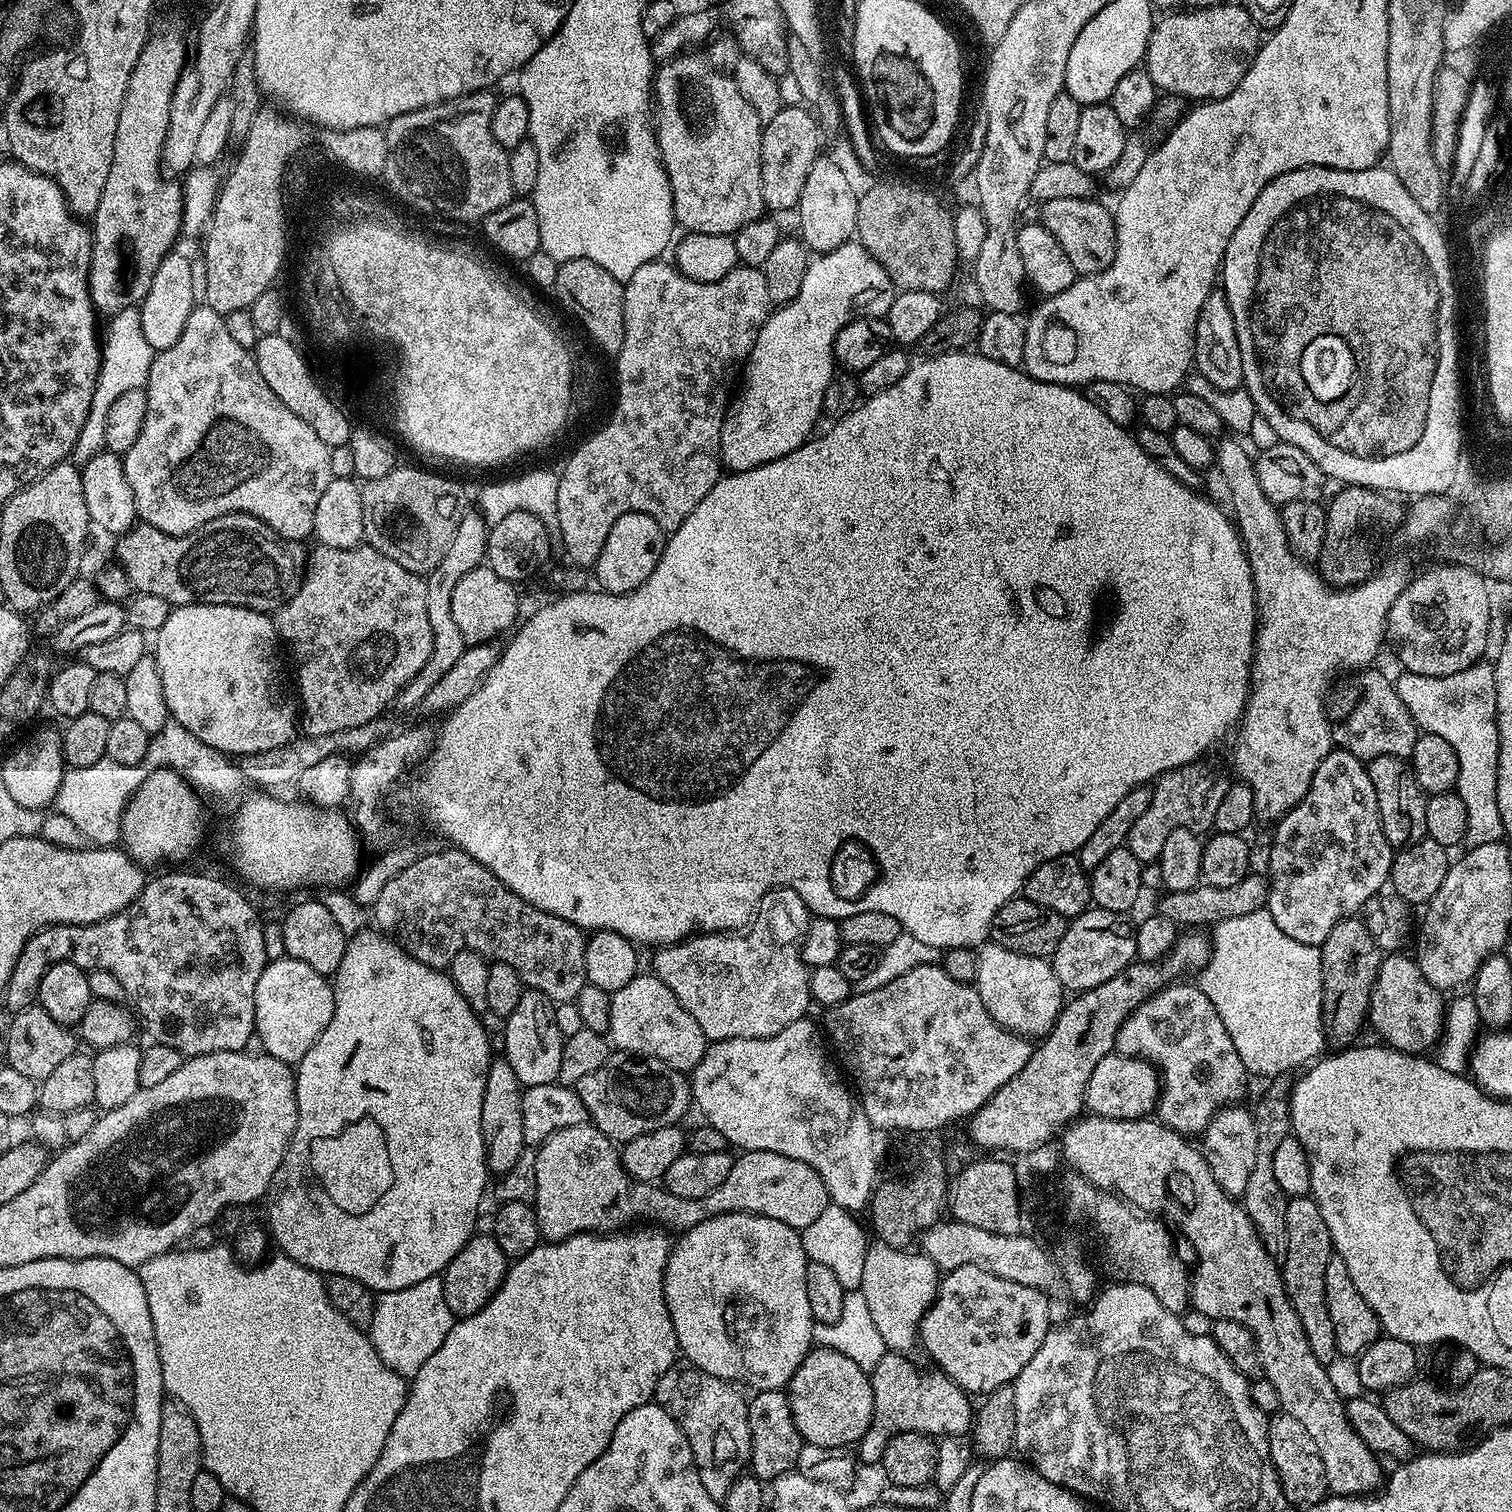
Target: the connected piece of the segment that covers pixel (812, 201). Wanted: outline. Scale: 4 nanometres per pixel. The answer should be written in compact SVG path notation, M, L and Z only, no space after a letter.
M817 158L814 166L810 166L810 174L806 174L806 186L802 186L802 198L798 205L798 236L804 241L805 248L823 254L849 243L856 236L858 204L857 194L850 188L841 167L830 158Z

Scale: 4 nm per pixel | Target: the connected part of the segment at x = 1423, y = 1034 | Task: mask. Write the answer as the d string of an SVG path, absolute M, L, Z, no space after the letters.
M1385 955L1370 994L1367 1023L1381 1036L1383 1043L1400 1052L1424 1054L1435 1049L1444 1031L1446 1000L1441 989L1430 986L1411 955Z

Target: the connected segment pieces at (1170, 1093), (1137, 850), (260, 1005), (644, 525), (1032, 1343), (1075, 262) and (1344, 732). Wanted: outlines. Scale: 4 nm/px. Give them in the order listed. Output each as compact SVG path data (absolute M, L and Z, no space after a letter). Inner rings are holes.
M1173 982L1168 987L1162 989L1160 992L1155 992L1150 998L1146 998L1146 1002L1142 1002L1142 1006L1138 1006L1126 1018L1126 1022L1122 1022L1122 1026L1116 1035L1115 1051L1122 1056L1131 1056L1148 1061L1153 1064L1156 1071L1160 1074L1162 1081L1160 1085L1160 1098L1158 1101L1158 1119L1161 1124L1166 1125L1168 1128L1173 1128L1175 1132L1189 1138L1196 1138L1203 1133L1207 1128L1208 1123L1212 1117L1225 1106L1235 1105L1248 1092L1248 1083L1250 1077L1246 1066L1242 1066L1242 1058L1238 1058L1238 1050L1234 1050L1234 1042L1230 1038L1230 1034L1226 1034L1226 1026L1222 1026L1222 1018L1218 1018L1218 1010L1214 1010L1214 1002L1210 1002L1210 998L1206 998L1206 994L1195 983L1180 984L1184 982Z
M1201 758L1156 777L1150 806L1146 814L1134 822L1126 845L1130 854L1134 854L1141 864L1159 861L1166 838L1177 828L1185 827L1186 830L1204 834L1213 827L1214 814L1218 814L1218 806L1222 806L1222 798L1226 798L1228 793L1230 777L1218 765L1207 764L1206 761Z
M269 959L262 970L262 978L258 978L258 990L254 994L256 1036L258 1044L260 1040L259 1047L267 1055L295 1066L306 1054L306 1050L318 1042L322 1030L330 1026L330 1018L334 1018L336 989L329 977L318 974L318 970L310 970L306 962L279 959Z
M631 512L622 514L614 526L610 526L610 534L606 534L606 546L602 546L602 554L598 554L594 565L594 580L601 589L621 596L633 592L658 566L664 553L666 533L664 529L650 518L648 512ZM596 572L596 574L595 574Z
M958 1266L941 1275L936 1297L920 1322L918 1340L922 1348L932 1355L936 1363L933 1365L947 1374L963 1392L987 1394L1015 1382L1018 1374L1026 1370L1030 1358L1038 1354L1038 1346L1042 1346L1049 1328L1054 1324L1048 1300L1045 1293L1022 1286L1022 1282L998 1278L998 1274L990 1274L990 1270L982 1270L978 1266Z
M1054 198L1053 200L1043 201L1040 208L1039 223L1043 224L1046 230L1050 230L1050 234L1054 234L1054 238L1058 238L1058 246L1062 246L1066 258L1070 258L1070 266L1074 266L1077 277L1098 274L1102 270L1106 270L1106 266L1110 266L1114 262L1116 218L1110 208L1107 208L1104 204L1099 204L1096 198L1087 200L1082 198Z
M1360 670L1349 675L1330 704L1332 742L1359 760L1370 761L1379 756L1398 756L1409 759L1420 735L1413 716L1396 692L1395 683L1380 672Z

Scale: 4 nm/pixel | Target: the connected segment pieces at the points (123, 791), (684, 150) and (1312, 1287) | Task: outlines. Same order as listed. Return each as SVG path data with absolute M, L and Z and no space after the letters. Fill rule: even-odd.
M168 718L165 721L160 733L157 736L155 733L149 739L143 764L122 766L105 758L94 762L94 766L68 768L65 771L54 808L88 839L85 841L96 846L115 845L120 840L120 816L124 808L144 780L157 770L171 769L205 797L217 796L220 800L228 800L231 796L241 795L240 787L245 787L246 781L240 772L239 763L233 762L225 753L206 746L206 742L194 738L194 734L190 734L190 730L186 730L186 726L177 720Z
M681 54L672 60L665 60L654 72L654 127L656 130L656 145L660 148L660 160L670 182L672 191L672 209L676 211L676 224L688 232L698 234L722 234L732 236L746 222L754 222L765 215L764 195L762 194L762 134L764 124L758 118L754 106L742 98L742 90L738 90L736 81L727 72L719 72L703 55Z
M1311 1195L1289 1199L1286 1226L1290 1234L1286 1258L1282 1262L1286 1294L1290 1298L1290 1306L1294 1306L1294 1314L1298 1314L1298 1322L1302 1322L1306 1342L1310 1342L1310 1354L1327 1366L1340 1355L1334 1338L1334 1322L1330 1322L1330 1310L1326 1310L1326 1262L1330 1262L1334 1255L1330 1230L1326 1230L1326 1218L1322 1218L1322 1210L1318 1210Z

